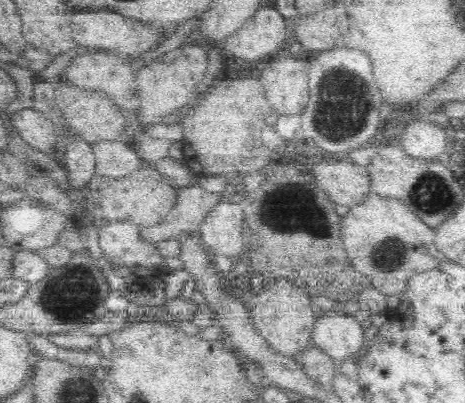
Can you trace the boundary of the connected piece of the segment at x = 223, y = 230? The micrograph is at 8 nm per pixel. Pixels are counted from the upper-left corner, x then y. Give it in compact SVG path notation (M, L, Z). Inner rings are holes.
M222 199L205 217L199 231L203 242L217 255L236 260L242 254L244 204Z

